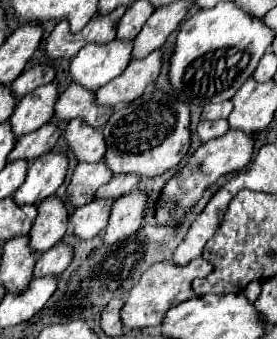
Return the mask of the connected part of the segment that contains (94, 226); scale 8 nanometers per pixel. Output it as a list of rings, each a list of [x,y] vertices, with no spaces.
[[[93,199],[91,203],[83,205],[81,209],[75,209],[71,215],[73,237],[79,241],[97,237],[103,231],[103,227],[107,225],[111,203],[113,203],[111,199]]]

